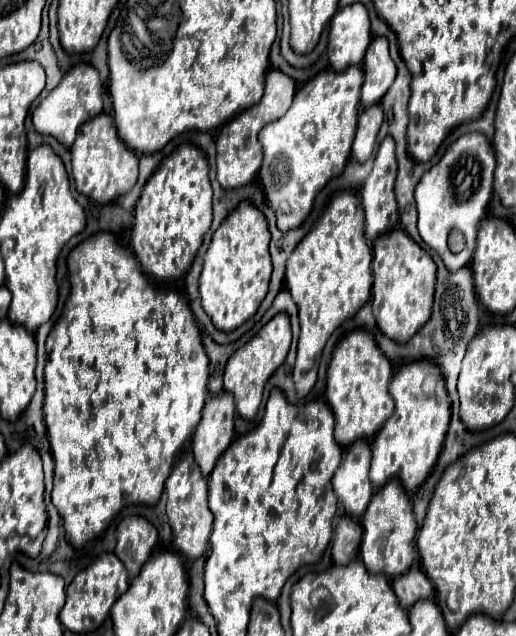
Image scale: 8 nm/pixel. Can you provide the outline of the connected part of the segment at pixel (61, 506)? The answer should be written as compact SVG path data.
M98 233L78 245L70 257L68 257L68 267L70 267L70 281L72 281L72 291L70 299L64 305L64 311L56 325L52 327L48 341L46 341L46 351L48 351L48 361L46 361L46 395L44 395L44 419L48 427L48 439L52 447L52 457L54 457L54 489L52 489L52 503L56 505L62 521L64 521L64 531L66 531L66 541L74 547L80 549L88 541L96 539L100 533L108 529L112 523L114 515L126 507L126 505L156 505L160 501L164 481L170 475L170 469L174 465L174 459L180 451L180 447L194 435L194 429L200 421L202 407L208 397L208 355L202 345L202 333L196 325L196 319L190 311L188 301L170 289L158 289L154 287L142 269L138 267L136 257L122 247L114 235L110 233Z

